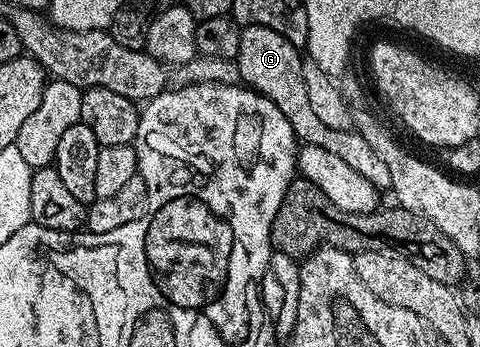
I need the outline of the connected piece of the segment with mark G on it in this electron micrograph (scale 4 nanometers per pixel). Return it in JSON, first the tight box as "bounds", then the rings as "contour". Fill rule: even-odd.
{"bounds":[234,25,391,188],"contour":[[[266,25],[241,26],[238,53],[234,62],[240,71],[241,80],[251,90],[264,95],[270,101],[274,101],[274,105],[278,105],[278,109],[282,109],[282,117],[286,117],[286,121],[290,121],[290,129],[296,134],[296,138],[301,144],[318,145],[318,149],[326,149],[326,153],[335,153],[338,157],[342,157],[342,161],[346,161],[346,165],[350,165],[350,169],[354,169],[354,173],[360,173],[362,177],[366,177],[366,181],[370,181],[376,188],[391,188],[390,169],[386,169],[386,164],[383,161],[378,161],[378,153],[374,153],[374,149],[370,149],[370,145],[357,131],[329,125],[324,119],[314,115],[314,108],[310,105],[310,97],[306,97],[306,81],[302,77],[304,59],[301,48],[286,41],[286,37],[282,37],[282,33],[274,33],[274,29],[266,29]]]}

